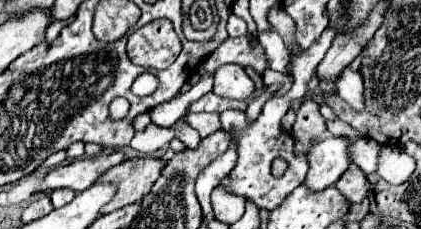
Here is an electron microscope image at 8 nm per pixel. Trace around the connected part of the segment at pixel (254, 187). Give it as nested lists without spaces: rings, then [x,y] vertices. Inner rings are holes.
[[[325,29],[323,35],[321,35],[321,39],[317,39],[317,43],[315,43],[313,49],[307,49],[303,55],[293,57],[293,87],[291,87],[283,97],[279,97],[279,99],[269,99],[269,101],[263,105],[263,109],[261,109],[261,113],[259,113],[259,117],[257,117],[255,121],[249,121],[247,115],[245,115],[243,111],[237,111],[237,109],[227,109],[227,111],[223,111],[223,113],[219,115],[221,127],[223,127],[225,131],[229,131],[231,141],[235,143],[237,155],[239,155],[235,169],[221,181],[221,185],[227,187],[229,191],[237,193],[237,195],[243,195],[243,197],[247,197],[247,199],[253,199],[255,205],[261,207],[261,209],[269,209],[269,211],[271,211],[271,209],[279,207],[279,205],[283,203],[283,199],[285,199],[293,189],[297,189],[297,187],[305,181],[309,163],[307,163],[305,157],[293,155],[293,139],[291,139],[289,133],[281,131],[279,123],[281,123],[283,115],[289,111],[291,103],[293,103],[297,97],[305,97],[307,85],[309,85],[309,81],[311,81],[311,75],[313,75],[317,63],[323,59],[325,51],[329,49],[329,43],[333,41],[333,37],[335,37],[333,29]],[[275,157],[281,157],[281,159],[285,159],[285,161],[289,163],[285,175],[279,177],[279,179],[275,179],[275,177],[271,175],[271,161],[273,161]]]

